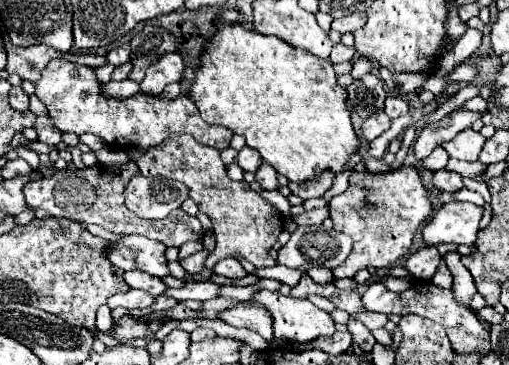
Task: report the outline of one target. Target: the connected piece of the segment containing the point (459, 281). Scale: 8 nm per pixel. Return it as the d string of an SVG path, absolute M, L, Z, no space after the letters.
M448 253L448 255L446 255L446 263L448 263L448 267L450 267L450 271L452 271L452 277L454 277L452 289L454 289L456 301L468 305L470 297L476 293L472 275L468 273L468 269L464 269L464 265L462 265L458 253Z

